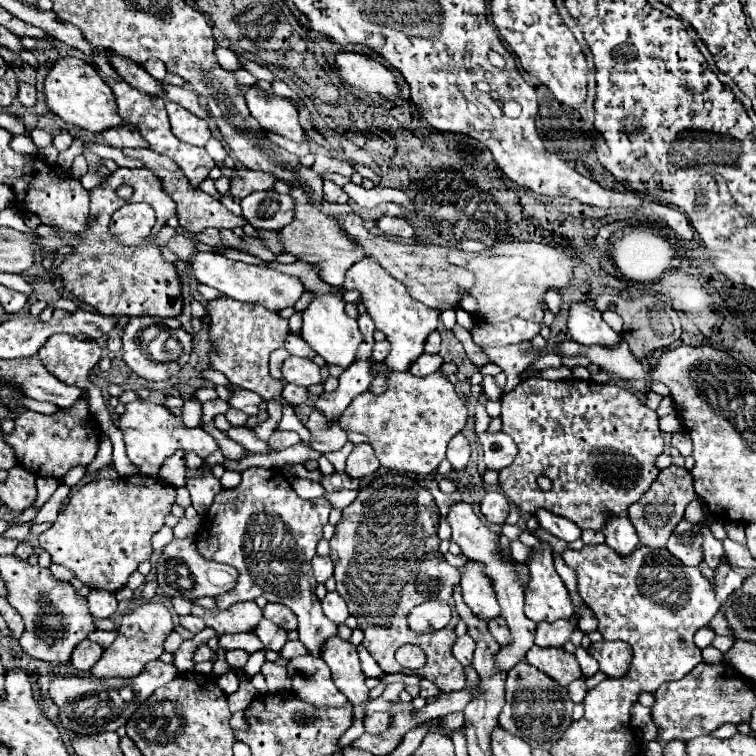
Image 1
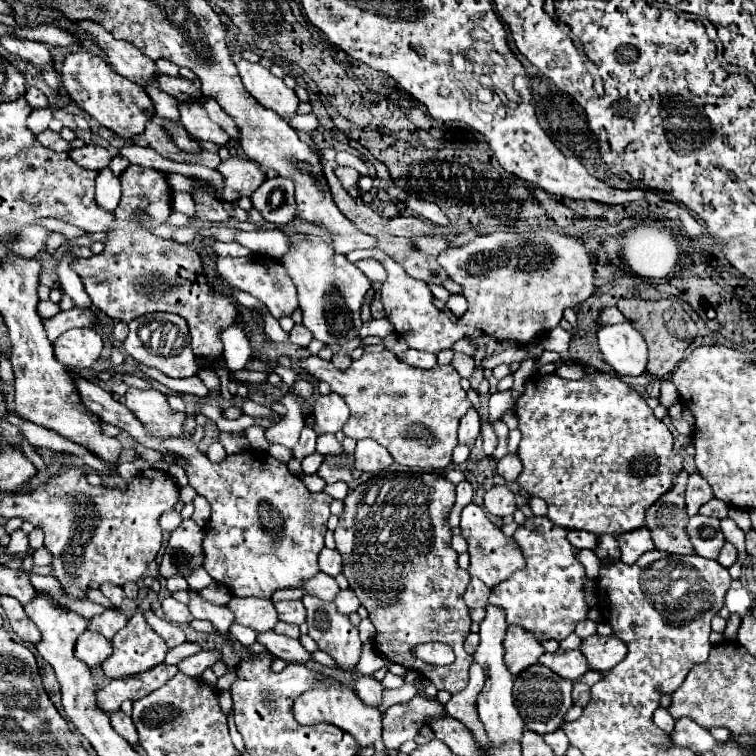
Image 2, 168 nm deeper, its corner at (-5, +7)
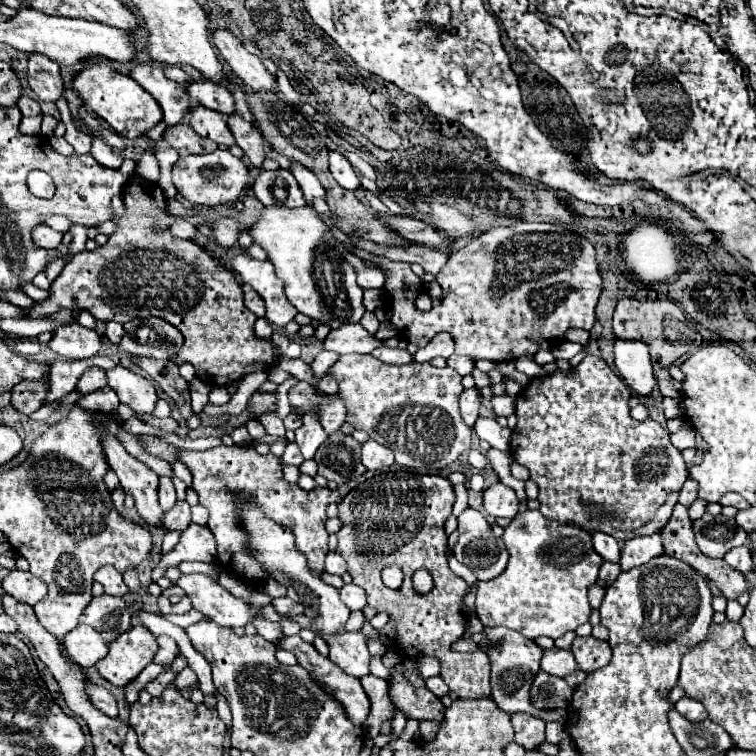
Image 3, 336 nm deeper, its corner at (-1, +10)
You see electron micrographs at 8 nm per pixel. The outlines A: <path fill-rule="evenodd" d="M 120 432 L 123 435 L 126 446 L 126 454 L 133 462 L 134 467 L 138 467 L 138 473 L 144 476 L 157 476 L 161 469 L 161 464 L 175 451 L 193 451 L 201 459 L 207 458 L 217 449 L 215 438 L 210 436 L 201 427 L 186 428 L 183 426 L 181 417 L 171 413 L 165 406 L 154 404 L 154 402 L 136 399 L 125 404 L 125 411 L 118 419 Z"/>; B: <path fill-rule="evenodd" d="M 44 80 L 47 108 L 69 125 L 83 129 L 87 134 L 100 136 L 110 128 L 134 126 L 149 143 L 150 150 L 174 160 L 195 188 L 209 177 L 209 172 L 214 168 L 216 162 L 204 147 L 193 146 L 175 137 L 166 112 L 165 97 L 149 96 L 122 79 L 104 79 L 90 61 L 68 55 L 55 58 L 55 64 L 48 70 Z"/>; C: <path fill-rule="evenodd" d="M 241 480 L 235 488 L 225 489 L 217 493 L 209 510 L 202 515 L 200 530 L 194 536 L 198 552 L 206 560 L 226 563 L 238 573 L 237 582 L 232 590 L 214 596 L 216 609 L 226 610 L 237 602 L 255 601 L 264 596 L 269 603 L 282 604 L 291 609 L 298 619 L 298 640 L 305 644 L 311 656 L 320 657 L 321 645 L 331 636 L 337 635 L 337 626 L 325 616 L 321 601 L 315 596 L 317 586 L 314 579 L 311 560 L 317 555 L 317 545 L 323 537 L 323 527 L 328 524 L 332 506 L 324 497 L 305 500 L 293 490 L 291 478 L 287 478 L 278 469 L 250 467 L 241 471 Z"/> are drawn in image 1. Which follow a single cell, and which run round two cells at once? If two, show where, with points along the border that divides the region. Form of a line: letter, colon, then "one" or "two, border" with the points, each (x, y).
A: one
B: two, border (106, 79), (105, 81), (110, 87), (115, 100), (118, 114), (126, 124)
C: one

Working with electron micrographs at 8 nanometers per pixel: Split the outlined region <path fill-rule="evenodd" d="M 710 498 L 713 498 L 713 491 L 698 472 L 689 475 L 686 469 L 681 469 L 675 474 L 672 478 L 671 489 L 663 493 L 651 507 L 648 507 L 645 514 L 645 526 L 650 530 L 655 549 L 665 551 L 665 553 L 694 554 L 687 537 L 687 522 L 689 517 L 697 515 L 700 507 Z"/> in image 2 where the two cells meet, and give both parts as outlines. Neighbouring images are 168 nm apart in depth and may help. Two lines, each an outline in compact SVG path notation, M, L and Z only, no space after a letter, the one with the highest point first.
M681 469L672 478L671 489L663 493L645 514L645 526L650 530L655 549L665 553L694 554L687 537L685 491L689 473Z
M698 472L690 474L685 491L688 516L697 515L700 507L710 498L713 498L713 491L707 481Z

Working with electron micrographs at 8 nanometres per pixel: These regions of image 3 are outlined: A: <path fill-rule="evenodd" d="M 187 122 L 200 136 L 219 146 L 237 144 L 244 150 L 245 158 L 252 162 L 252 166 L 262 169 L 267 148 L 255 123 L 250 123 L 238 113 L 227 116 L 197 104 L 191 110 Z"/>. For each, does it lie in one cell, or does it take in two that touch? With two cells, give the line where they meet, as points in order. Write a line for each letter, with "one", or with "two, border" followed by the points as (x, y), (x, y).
A: two, border (227, 116), (226, 123), (235, 143)

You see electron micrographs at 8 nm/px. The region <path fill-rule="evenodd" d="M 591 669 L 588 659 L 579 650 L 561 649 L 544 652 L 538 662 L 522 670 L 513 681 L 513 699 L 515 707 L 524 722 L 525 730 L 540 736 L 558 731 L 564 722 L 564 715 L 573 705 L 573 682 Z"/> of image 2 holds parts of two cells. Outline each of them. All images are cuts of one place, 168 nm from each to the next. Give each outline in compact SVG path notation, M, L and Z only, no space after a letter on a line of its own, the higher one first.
M558 648L558 651L553 651L553 653L544 652L538 658L538 663L545 665L546 668L551 669L559 677L572 682L577 682L582 675L585 675L591 669L584 653L571 649Z
M533 663L522 670L513 681L513 699L525 730L533 731L540 736L558 731L562 723L565 723L564 715L573 705L572 692L572 681L559 677L541 663Z

